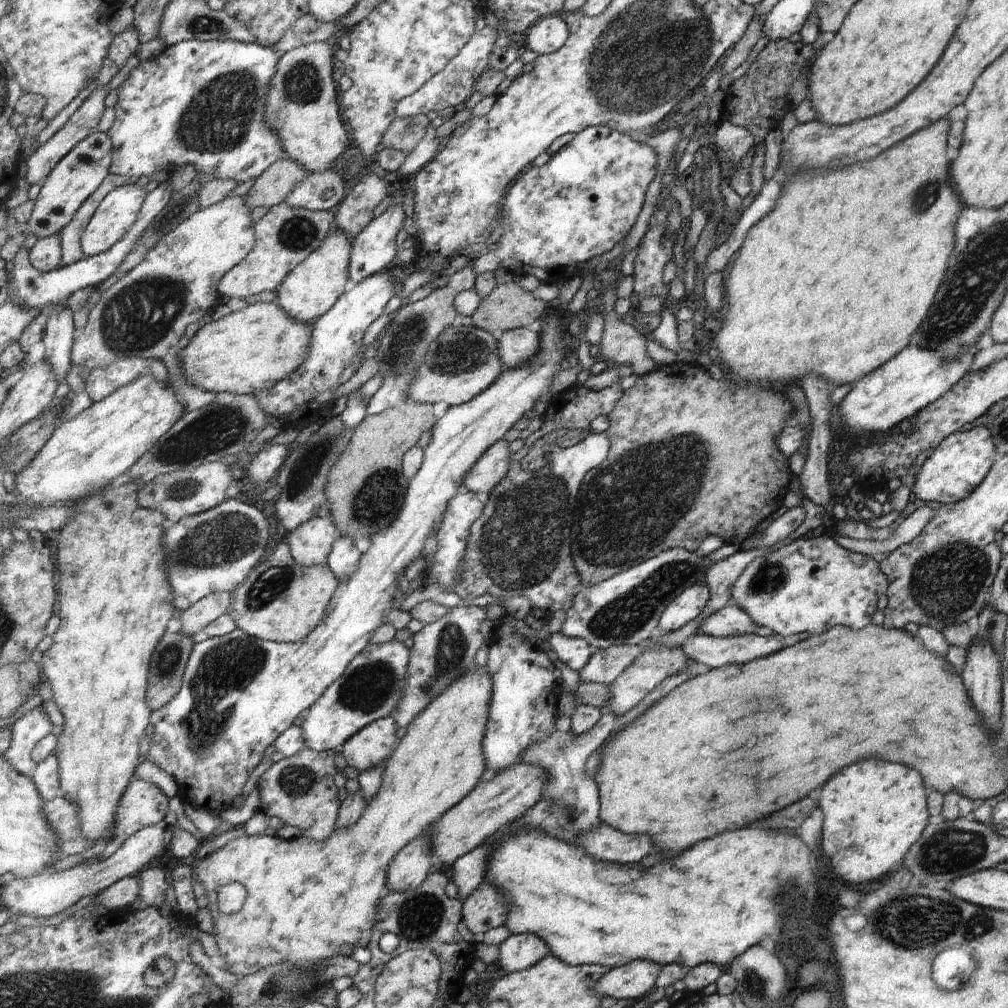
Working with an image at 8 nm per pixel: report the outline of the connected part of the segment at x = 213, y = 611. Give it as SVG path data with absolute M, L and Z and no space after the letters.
M228 592L213 593L203 597L189 609L182 611L179 632L188 637L204 632L212 622L231 611L232 600L233 594Z

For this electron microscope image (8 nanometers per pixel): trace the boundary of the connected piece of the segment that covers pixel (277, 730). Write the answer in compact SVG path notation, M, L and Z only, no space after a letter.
M559 309L549 312L548 316L542 320L541 330L539 331L540 351L538 352L538 355L530 358L521 366L508 368L503 372L501 378L495 381L489 389L481 392L481 394L478 394L469 402L460 405L453 405L452 407L450 406L447 409L447 412L438 419L437 424L435 424L434 428L431 430L432 436L429 444L423 448L425 451L425 458L422 462L421 468L407 484L408 491L406 494L406 500L402 504L402 512L400 510L398 519L394 520L393 525L389 525L386 529L381 529L378 533L373 533L369 538L367 538L369 548L361 555L360 565L357 572L353 576L350 576L348 579L342 580L339 583L338 589L335 591L334 598L330 602L329 609L327 609L326 616L322 618L322 621L318 624L318 628L315 629L313 633L302 641L296 643L280 643L277 641L266 641L252 637L244 630L237 628L225 636L209 637L208 639L195 644L191 656L189 657L189 662L187 663L187 672L185 672L185 678L183 678L183 688L181 688L179 694L171 700L168 706L153 711L152 717L150 718L150 723L154 727L153 738L155 741L149 750L149 760L153 761L156 765L159 765L163 770L166 770L176 778L177 784L180 788L179 797L183 801L193 805L194 807L205 807L207 809L211 809L212 812L217 813L231 808L231 806L233 806L233 798L243 795L243 788L245 788L245 784L249 782L249 778L251 778L253 770L255 770L255 768L259 766L259 762L263 760L265 750L267 750L271 744L275 745L278 738L281 737L287 729L290 729L292 724L295 724L295 720L297 720L305 710L309 710L319 700L319 698L323 696L323 693L326 692L327 688L343 676L343 673L346 672L351 661L353 661L355 657L358 657L359 654L361 654L371 644L371 638L373 638L371 634L373 634L379 626L383 626L385 623L391 624L396 630L403 630L403 628L407 628L407 626L409 626L409 622L413 620L413 615L410 611L399 609L399 606L395 603L395 592L397 592L397 588L399 588L399 578L401 578L401 576L405 576L405 570L411 566L411 562L415 562L415 560L421 556L421 552L423 552L423 548L425 548L427 538L429 538L431 534L435 534L437 537L437 532L439 530L437 528L440 528L444 521L444 514L450 504L450 500L454 496L457 496L457 494L462 490L465 490L465 477L471 472L471 469L475 464L479 462L479 459L496 442L503 440L503 438L505 438L505 434L507 434L507 432L509 432L509 430L511 430L511 428L513 428L513 426L515 426L515 424L517 424L517 422L519 422L519 420L521 420L529 410L533 410L533 408L535 408L535 404L537 404L543 396L550 399L552 398L550 392L552 391L552 383L554 382L555 375L561 370L559 368L559 366L561 366L561 362L567 359L572 351L572 348L568 346L568 342L566 341L566 334L569 335L569 323L571 319L570 315L566 312L561 312Z

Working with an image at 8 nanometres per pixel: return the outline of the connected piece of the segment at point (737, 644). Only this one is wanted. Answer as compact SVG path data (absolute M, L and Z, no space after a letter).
M742 634L732 637L712 637L711 635L695 635L689 645L681 646L682 651L689 659L696 660L702 665L707 665L710 669L721 668L725 665L746 665L751 660L773 654L785 646L791 646L799 640L805 640L805 634L797 634L791 638L778 638L775 634L768 634L767 636L759 636L756 634Z

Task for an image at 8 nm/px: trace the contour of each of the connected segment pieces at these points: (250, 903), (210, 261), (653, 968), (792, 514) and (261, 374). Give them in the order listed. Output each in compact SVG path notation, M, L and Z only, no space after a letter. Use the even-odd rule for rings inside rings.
M476 667L468 670L463 676L454 682L449 689L442 692L435 701L433 701L411 724L406 728L405 736L399 741L393 754L385 764L382 787L379 794L368 804L363 818L355 826L348 829L337 829L331 838L326 841L317 842L303 835L293 839L284 839L275 836L262 835L242 835L230 840L219 852L205 860L197 860L196 874L198 880L206 890L209 898L208 909L216 922L215 939L218 950L221 952L220 964L229 972L235 974L238 978L259 972L266 966L277 964L283 961L290 962L298 969L312 969L322 960L340 955L343 952L345 944L361 947L369 944L371 940L371 930L374 922L377 921L378 906L384 896L391 894L388 888L387 873L389 873L390 864L398 856L398 852L405 846L413 842L418 836L427 832L449 809L457 806L472 790L480 783L481 776L487 770L488 762L484 751L483 741L486 737L486 726L490 718L490 704L494 697L494 686L492 676L484 667ZM231 883L241 883L247 889L248 895L245 906L235 914L226 915L220 911L218 905L218 888L221 885L230 885Z
M244 195L230 196L219 204L199 209L191 218L169 232L146 254L145 260L137 268L107 288L99 302L89 310L87 323L74 342L73 363L95 370L121 361L122 358L136 356L161 360L167 356L171 348L181 342L189 324L199 322L205 314L212 312L217 298L221 298L218 288L222 278L252 253L256 245L254 226L257 222L251 218L251 210Z
M636 960L615 967L599 979L594 990L600 998L643 999L656 988L661 967L648 960Z
M801 507L787 509L781 516L773 519L760 535L752 538L741 551L766 549L775 543L784 541L805 520L806 514Z
M277 302L248 305L201 327L178 355L182 363L181 370L186 382L198 388L212 390L217 394L230 392L238 395L255 395L257 391L269 390L278 382L291 377L291 374L308 359L313 329L313 322L296 321Z

